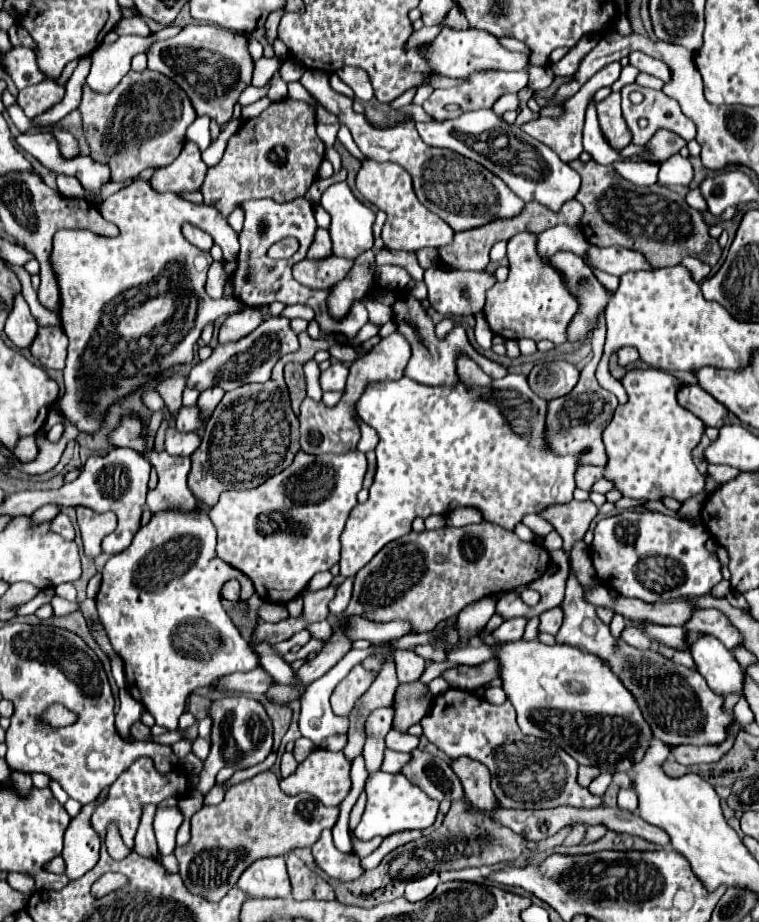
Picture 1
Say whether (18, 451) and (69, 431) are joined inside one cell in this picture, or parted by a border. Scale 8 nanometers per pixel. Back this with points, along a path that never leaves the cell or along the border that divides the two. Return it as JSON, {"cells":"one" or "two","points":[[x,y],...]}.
{"cells":"two","points":[[30,462],[34,461],[34,459],[36,459],[36,457],[38,456],[36,435]]}

